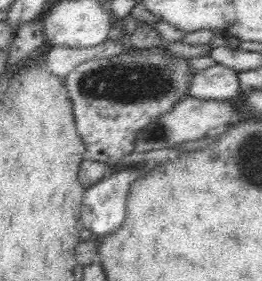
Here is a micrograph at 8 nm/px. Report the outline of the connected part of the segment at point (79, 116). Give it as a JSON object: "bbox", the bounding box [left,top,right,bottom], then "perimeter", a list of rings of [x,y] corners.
{"bbox":[65,47,195,165],"perimeter":[[[147,47],[143,51],[123,52],[110,58],[96,57],[81,62],[65,79],[69,101],[73,104],[73,117],[79,136],[85,144],[84,160],[98,161],[107,165],[121,159],[135,149],[137,131],[142,131],[151,120],[165,115],[175,103],[187,96],[195,71],[184,58],[175,57],[167,47]]]}

